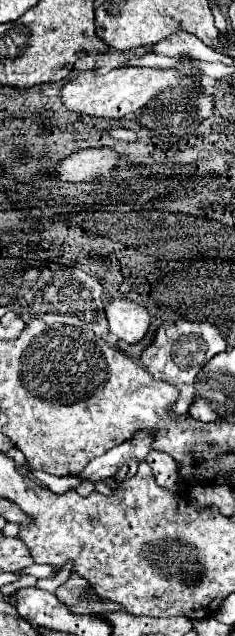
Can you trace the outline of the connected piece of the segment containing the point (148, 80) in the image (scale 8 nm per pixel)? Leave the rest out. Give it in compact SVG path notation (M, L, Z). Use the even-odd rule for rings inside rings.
M185 62L185 68L115 68L105 76L75 76L61 88L61 104L79 114L97 116L97 118L125 118L131 112L143 108L151 102L163 88L179 84L185 76L199 76L191 70L191 64Z

